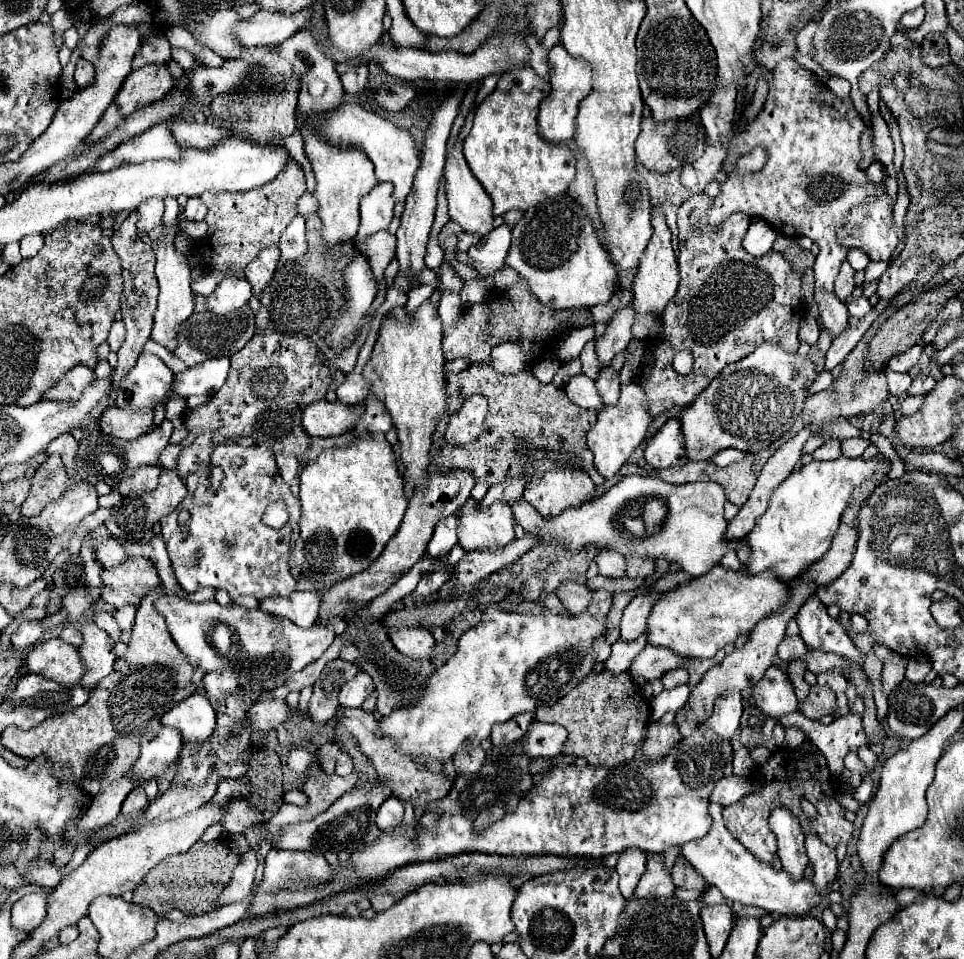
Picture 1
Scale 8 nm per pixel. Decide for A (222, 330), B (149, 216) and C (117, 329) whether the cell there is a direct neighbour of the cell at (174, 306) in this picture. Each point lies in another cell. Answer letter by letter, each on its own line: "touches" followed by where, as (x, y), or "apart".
A: touches (178, 331)
B: touches (163, 211)
C: apart

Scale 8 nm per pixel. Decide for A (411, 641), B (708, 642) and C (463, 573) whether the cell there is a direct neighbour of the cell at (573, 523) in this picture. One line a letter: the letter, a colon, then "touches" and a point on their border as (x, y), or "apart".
A: apart
B: touches (707, 571)
C: touches (535, 534)

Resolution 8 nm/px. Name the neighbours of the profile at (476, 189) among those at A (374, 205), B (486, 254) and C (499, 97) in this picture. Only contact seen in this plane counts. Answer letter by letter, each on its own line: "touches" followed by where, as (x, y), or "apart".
A: apart
B: touches (487, 235)
C: touches (477, 179)

